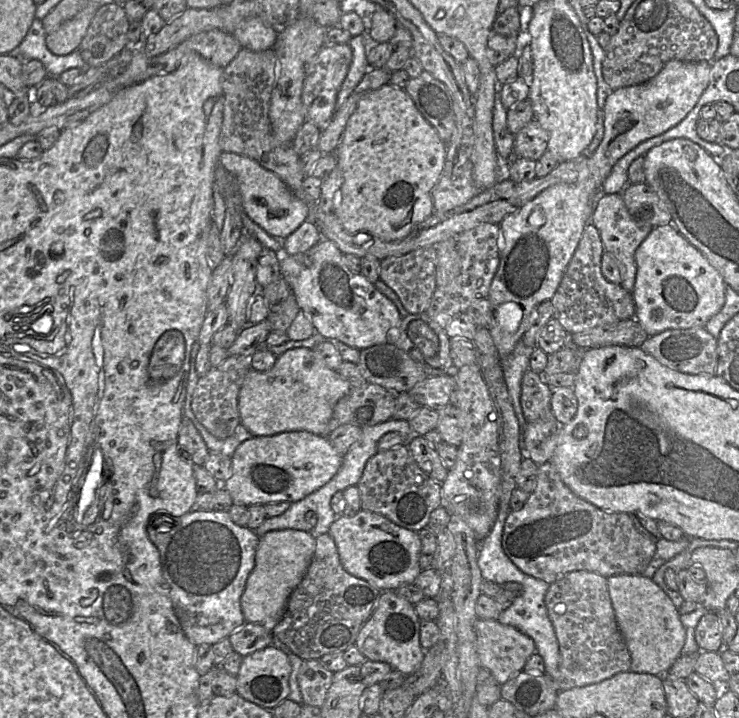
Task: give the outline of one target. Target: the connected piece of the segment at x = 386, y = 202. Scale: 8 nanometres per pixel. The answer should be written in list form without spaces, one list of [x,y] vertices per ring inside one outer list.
[[[389,83],[384,84],[374,91],[365,94],[357,103],[353,113],[350,115],[340,142],[334,152],[337,166],[342,172],[343,182],[339,190],[339,196],[334,214],[348,233],[366,232],[377,236],[384,241],[397,241],[405,238],[411,230],[419,223],[429,218],[433,212],[432,190],[437,184],[444,168],[447,152],[447,143],[439,137],[436,129],[425,120],[416,108],[409,94],[401,88],[394,87]]]

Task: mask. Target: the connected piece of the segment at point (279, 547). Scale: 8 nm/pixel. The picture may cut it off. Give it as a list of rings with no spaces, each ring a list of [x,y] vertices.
[[[295,529],[269,531],[259,538],[255,566],[247,578],[240,599],[246,622],[257,623],[272,632],[285,612],[291,593],[303,579],[315,546],[316,538],[311,533]]]

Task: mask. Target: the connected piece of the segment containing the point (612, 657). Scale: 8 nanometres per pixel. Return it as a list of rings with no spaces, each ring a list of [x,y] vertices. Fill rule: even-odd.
[[[573,571],[550,584],[545,595],[560,650],[560,665],[554,683],[558,691],[596,684],[630,671],[631,656],[618,628],[607,578],[589,571]]]

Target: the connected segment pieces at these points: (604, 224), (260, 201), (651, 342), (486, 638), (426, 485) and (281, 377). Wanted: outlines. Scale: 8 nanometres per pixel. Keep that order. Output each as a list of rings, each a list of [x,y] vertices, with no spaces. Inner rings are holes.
[[[605,194],[598,201],[590,223],[597,228],[604,251],[610,253],[616,261],[621,275],[621,286],[632,294],[637,273],[635,252],[655,227],[639,226],[629,214],[621,194]]]
[[[222,152],[219,163],[236,179],[244,212],[271,236],[285,239],[305,220],[311,219],[311,205],[297,197],[275,173],[255,160],[233,152]]]
[[[705,327],[669,329],[648,339],[640,346],[661,364],[687,374],[716,374],[718,364],[718,341]]]
[[[477,619],[474,630],[480,668],[488,669],[494,681],[499,685],[503,685],[521,672],[528,658],[536,652],[535,643],[529,636],[513,626],[501,624],[498,620]]]
[[[405,444],[379,451],[371,457],[356,486],[362,510],[380,514],[396,525],[415,532],[425,528],[431,513],[443,505],[442,485],[418,466]]]
[[[290,349],[277,357],[270,370],[260,372],[251,368],[246,374],[239,392],[240,422],[253,436],[271,436],[290,431],[328,436],[327,427],[334,406],[349,393],[351,387],[314,350]]]

